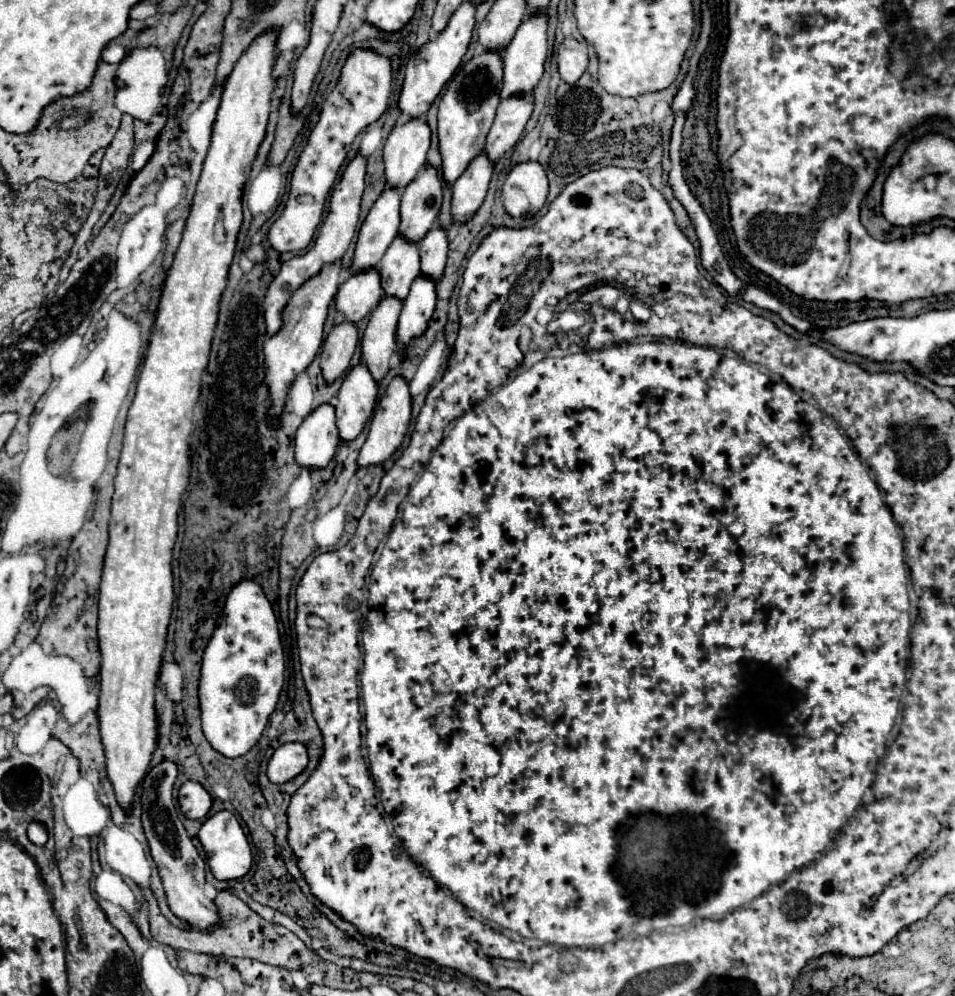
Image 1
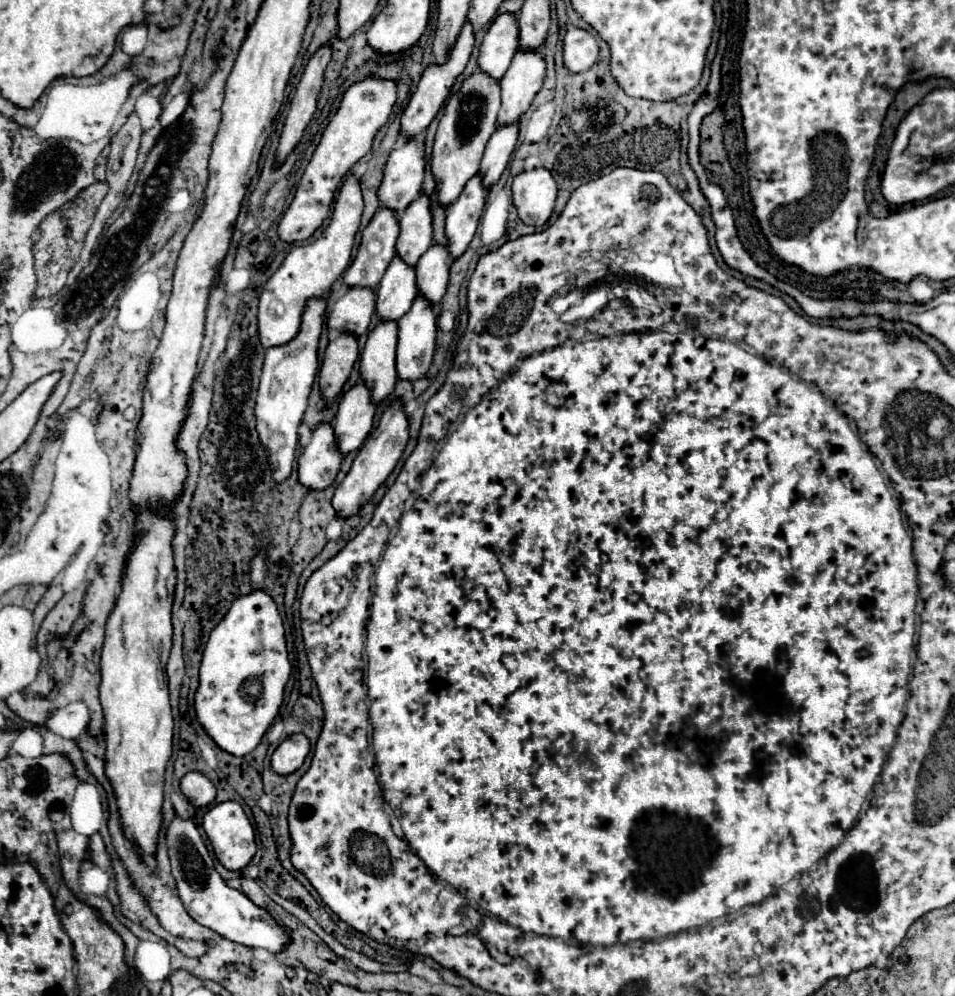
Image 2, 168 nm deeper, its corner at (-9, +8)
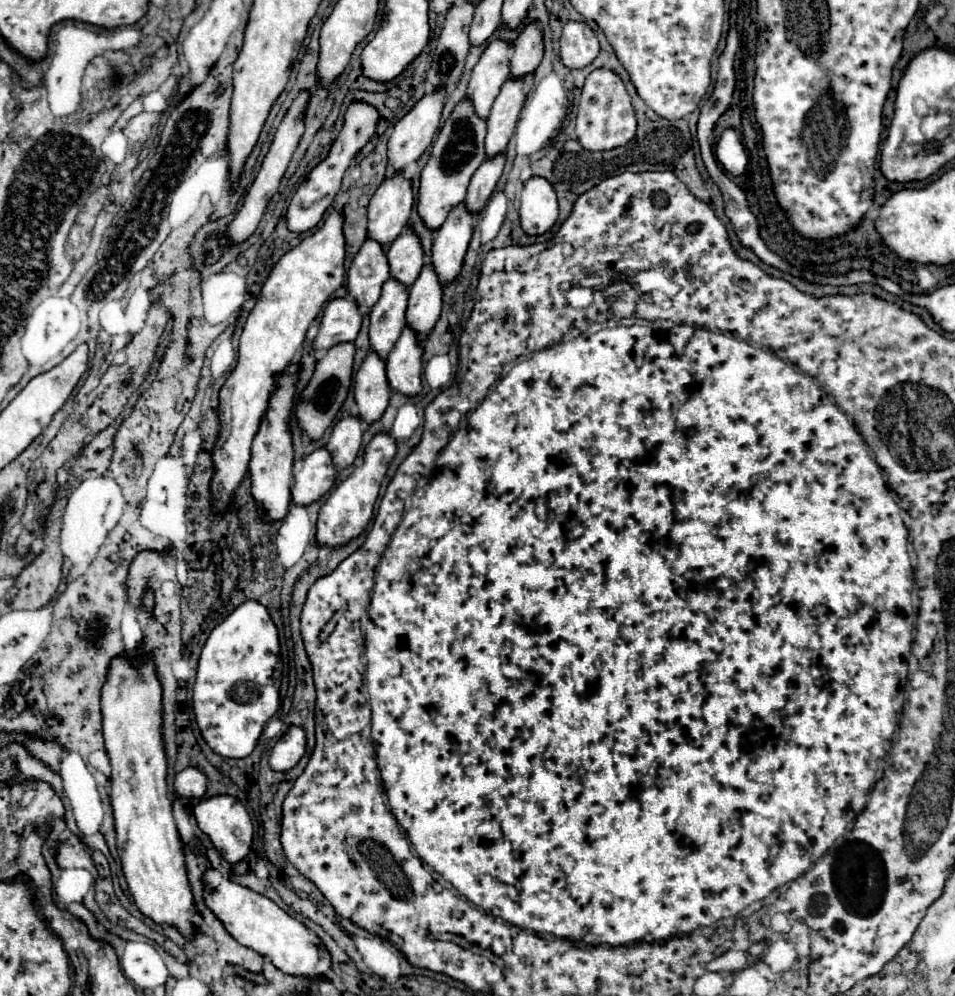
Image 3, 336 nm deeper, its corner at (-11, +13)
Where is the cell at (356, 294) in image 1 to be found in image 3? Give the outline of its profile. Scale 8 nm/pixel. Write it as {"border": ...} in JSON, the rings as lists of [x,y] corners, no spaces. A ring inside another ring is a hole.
{"border":[[[335,298],[323,312],[319,334],[313,340],[315,350],[327,350],[339,342],[353,342],[361,330],[363,316],[351,298]]]}

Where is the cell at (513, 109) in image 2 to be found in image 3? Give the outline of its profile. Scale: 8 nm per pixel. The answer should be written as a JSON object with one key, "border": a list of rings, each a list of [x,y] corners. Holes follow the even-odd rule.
{"border":[[[507,78],[499,96],[495,98],[491,114],[487,118],[487,138],[485,138],[487,158],[505,152],[507,142],[515,132],[517,118],[527,96],[525,86],[527,86],[525,78]]]}

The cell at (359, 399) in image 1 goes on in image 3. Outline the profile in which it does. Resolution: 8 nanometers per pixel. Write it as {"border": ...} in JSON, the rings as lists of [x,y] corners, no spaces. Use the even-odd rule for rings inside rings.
{"border":[[[343,416],[331,432],[331,438],[327,442],[327,450],[331,452],[333,464],[337,468],[345,468],[353,464],[357,458],[357,452],[361,448],[363,438],[363,422],[359,416]]]}

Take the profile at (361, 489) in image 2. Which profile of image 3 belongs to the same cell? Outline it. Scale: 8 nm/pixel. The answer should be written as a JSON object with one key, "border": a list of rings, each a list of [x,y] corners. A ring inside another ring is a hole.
{"border":[[[375,434],[373,440],[365,446],[363,452],[363,464],[357,466],[349,478],[345,478],[325,500],[325,504],[319,510],[319,522],[317,522],[317,540],[319,544],[327,544],[327,546],[341,546],[345,542],[349,542],[351,538],[359,536],[365,526],[369,524],[371,516],[373,516],[373,506],[375,500],[379,496],[379,488],[381,482],[385,478],[385,472],[393,460],[397,452],[397,440],[387,434]]]}

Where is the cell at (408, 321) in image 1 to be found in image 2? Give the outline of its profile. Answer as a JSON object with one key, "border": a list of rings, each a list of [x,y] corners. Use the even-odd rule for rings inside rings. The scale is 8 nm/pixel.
{"border":[[[419,295],[409,313],[399,319],[397,327],[397,377],[417,381],[425,377],[435,351],[437,323],[429,301]]]}

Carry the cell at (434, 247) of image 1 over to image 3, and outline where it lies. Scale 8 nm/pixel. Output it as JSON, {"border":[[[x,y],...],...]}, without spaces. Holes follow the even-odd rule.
{"border":[[[425,264],[419,278],[409,286],[409,306],[407,306],[407,324],[419,334],[419,340],[425,340],[431,328],[435,326],[441,314],[441,296],[443,284],[433,268]]]}

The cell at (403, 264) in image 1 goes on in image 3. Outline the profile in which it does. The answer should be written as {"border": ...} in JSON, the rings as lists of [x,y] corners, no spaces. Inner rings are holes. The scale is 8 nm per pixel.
{"border":[[[389,278],[383,284],[383,292],[379,302],[371,310],[371,326],[369,326],[369,340],[371,348],[381,356],[387,358],[389,350],[397,342],[403,326],[405,326],[405,312],[409,304],[409,290],[403,282]]]}

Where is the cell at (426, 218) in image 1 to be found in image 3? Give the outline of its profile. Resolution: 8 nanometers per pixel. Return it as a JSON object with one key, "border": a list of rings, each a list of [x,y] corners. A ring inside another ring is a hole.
{"border":[[[407,226],[387,248],[387,260],[391,266],[391,276],[411,286],[423,268],[423,246],[419,236],[411,226]]]}

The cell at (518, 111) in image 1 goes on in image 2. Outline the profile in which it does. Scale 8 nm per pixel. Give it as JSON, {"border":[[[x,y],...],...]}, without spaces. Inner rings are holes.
{"border":[[[513,123],[513,125],[499,127],[491,135],[491,139],[485,147],[485,155],[481,159],[481,171],[479,171],[483,187],[489,189],[503,175],[503,171],[511,159],[513,147],[517,143],[517,133],[519,133],[519,125]]]}

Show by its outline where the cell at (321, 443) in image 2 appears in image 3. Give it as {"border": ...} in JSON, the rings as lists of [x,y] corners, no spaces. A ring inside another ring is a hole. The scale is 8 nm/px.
{"border":[[[317,448],[309,456],[305,456],[305,464],[299,474],[295,474],[291,496],[295,504],[311,504],[317,502],[323,494],[327,494],[335,484],[337,468],[333,466],[331,454],[327,448]]]}

